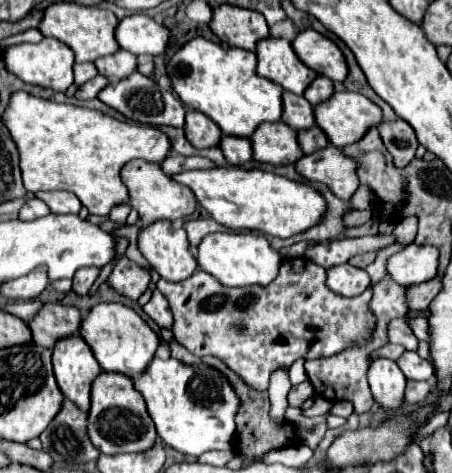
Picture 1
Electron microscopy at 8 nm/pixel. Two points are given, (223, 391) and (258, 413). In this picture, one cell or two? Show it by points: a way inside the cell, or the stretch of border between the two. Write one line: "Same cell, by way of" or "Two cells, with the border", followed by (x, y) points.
Two cells, with the border (212, 366), (228, 378), (228, 381), (234, 386), (239, 400), (242, 402), (242, 406), (239, 406), (239, 411), (235, 418), (237, 421), (236, 432)

